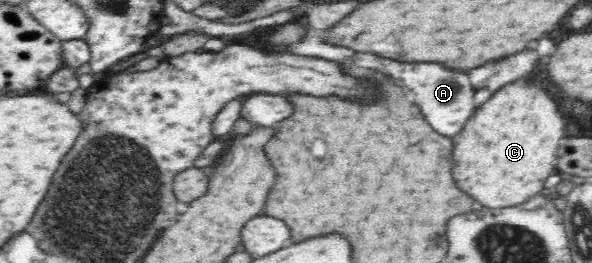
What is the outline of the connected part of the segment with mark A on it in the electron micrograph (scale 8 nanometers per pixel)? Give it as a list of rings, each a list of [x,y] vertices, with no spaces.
[[[375,55],[375,61],[383,65],[387,75],[395,79],[399,85],[409,89],[413,93],[413,101],[419,105],[421,113],[429,121],[429,125],[443,133],[443,135],[455,135],[457,131],[465,125],[465,121],[472,115],[475,109],[473,103],[473,85],[469,81],[467,73],[447,69],[443,63],[403,63],[403,61],[393,61]]]

